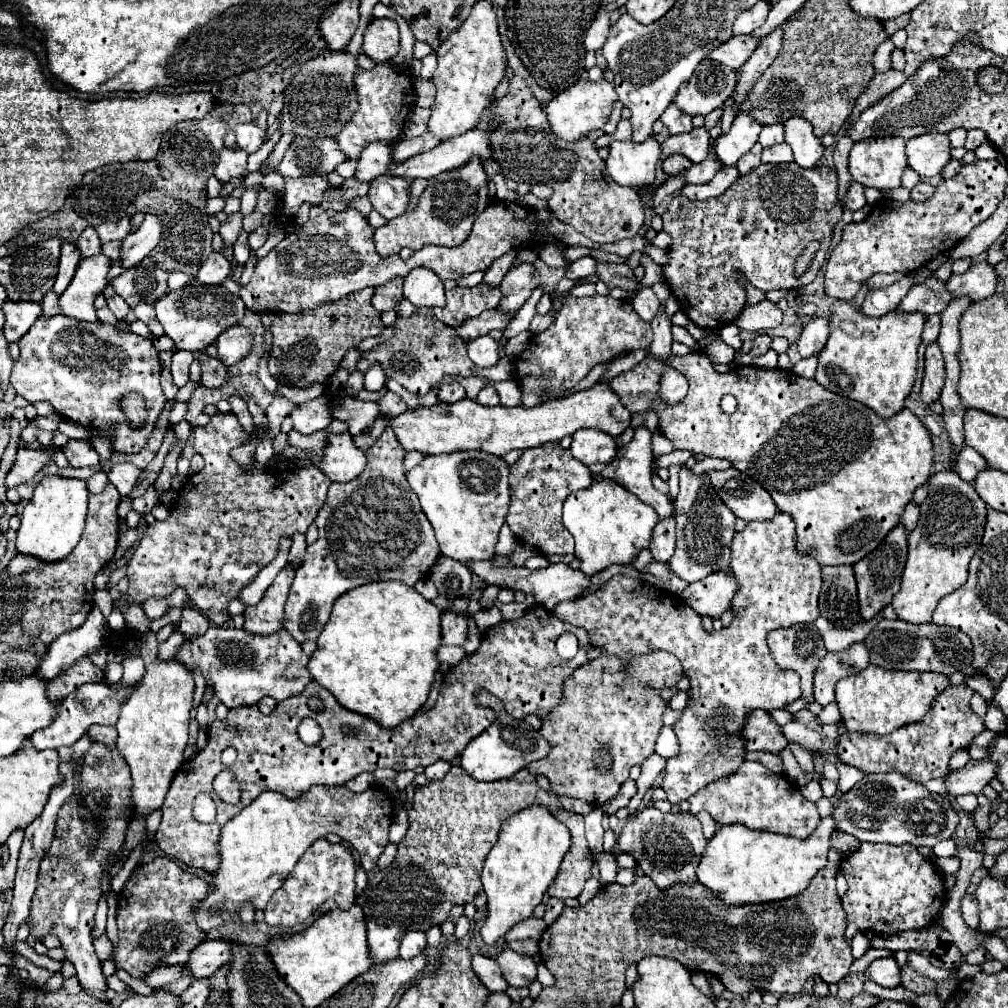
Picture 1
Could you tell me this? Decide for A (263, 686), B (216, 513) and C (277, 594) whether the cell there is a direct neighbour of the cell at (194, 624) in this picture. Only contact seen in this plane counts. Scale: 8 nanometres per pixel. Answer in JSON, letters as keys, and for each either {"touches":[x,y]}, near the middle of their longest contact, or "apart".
{"A":{"touches":[200,634]},"B":{"touches":[200,611]},"C":"apart"}

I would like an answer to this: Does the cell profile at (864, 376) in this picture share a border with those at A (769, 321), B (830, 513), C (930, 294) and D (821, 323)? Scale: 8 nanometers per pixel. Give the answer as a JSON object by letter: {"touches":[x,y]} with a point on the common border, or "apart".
{"A":"apart","B":{"touches":[856,401]},"C":{"touches":[912,312]},"D":{"touches":[827,337]}}

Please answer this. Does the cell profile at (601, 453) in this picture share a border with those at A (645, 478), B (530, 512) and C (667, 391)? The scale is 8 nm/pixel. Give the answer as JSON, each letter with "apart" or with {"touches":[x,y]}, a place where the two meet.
{"A":{"touches":[615,455]},"B":{"touches":[576,458]},"C":"apart"}

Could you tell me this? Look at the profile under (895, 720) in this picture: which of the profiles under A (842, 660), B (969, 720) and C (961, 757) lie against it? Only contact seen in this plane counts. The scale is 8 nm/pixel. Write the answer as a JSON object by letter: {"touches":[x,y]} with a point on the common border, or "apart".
{"A":{"touches":[845,677]},"B":{"touches":[900,726]},"C":"apart"}

